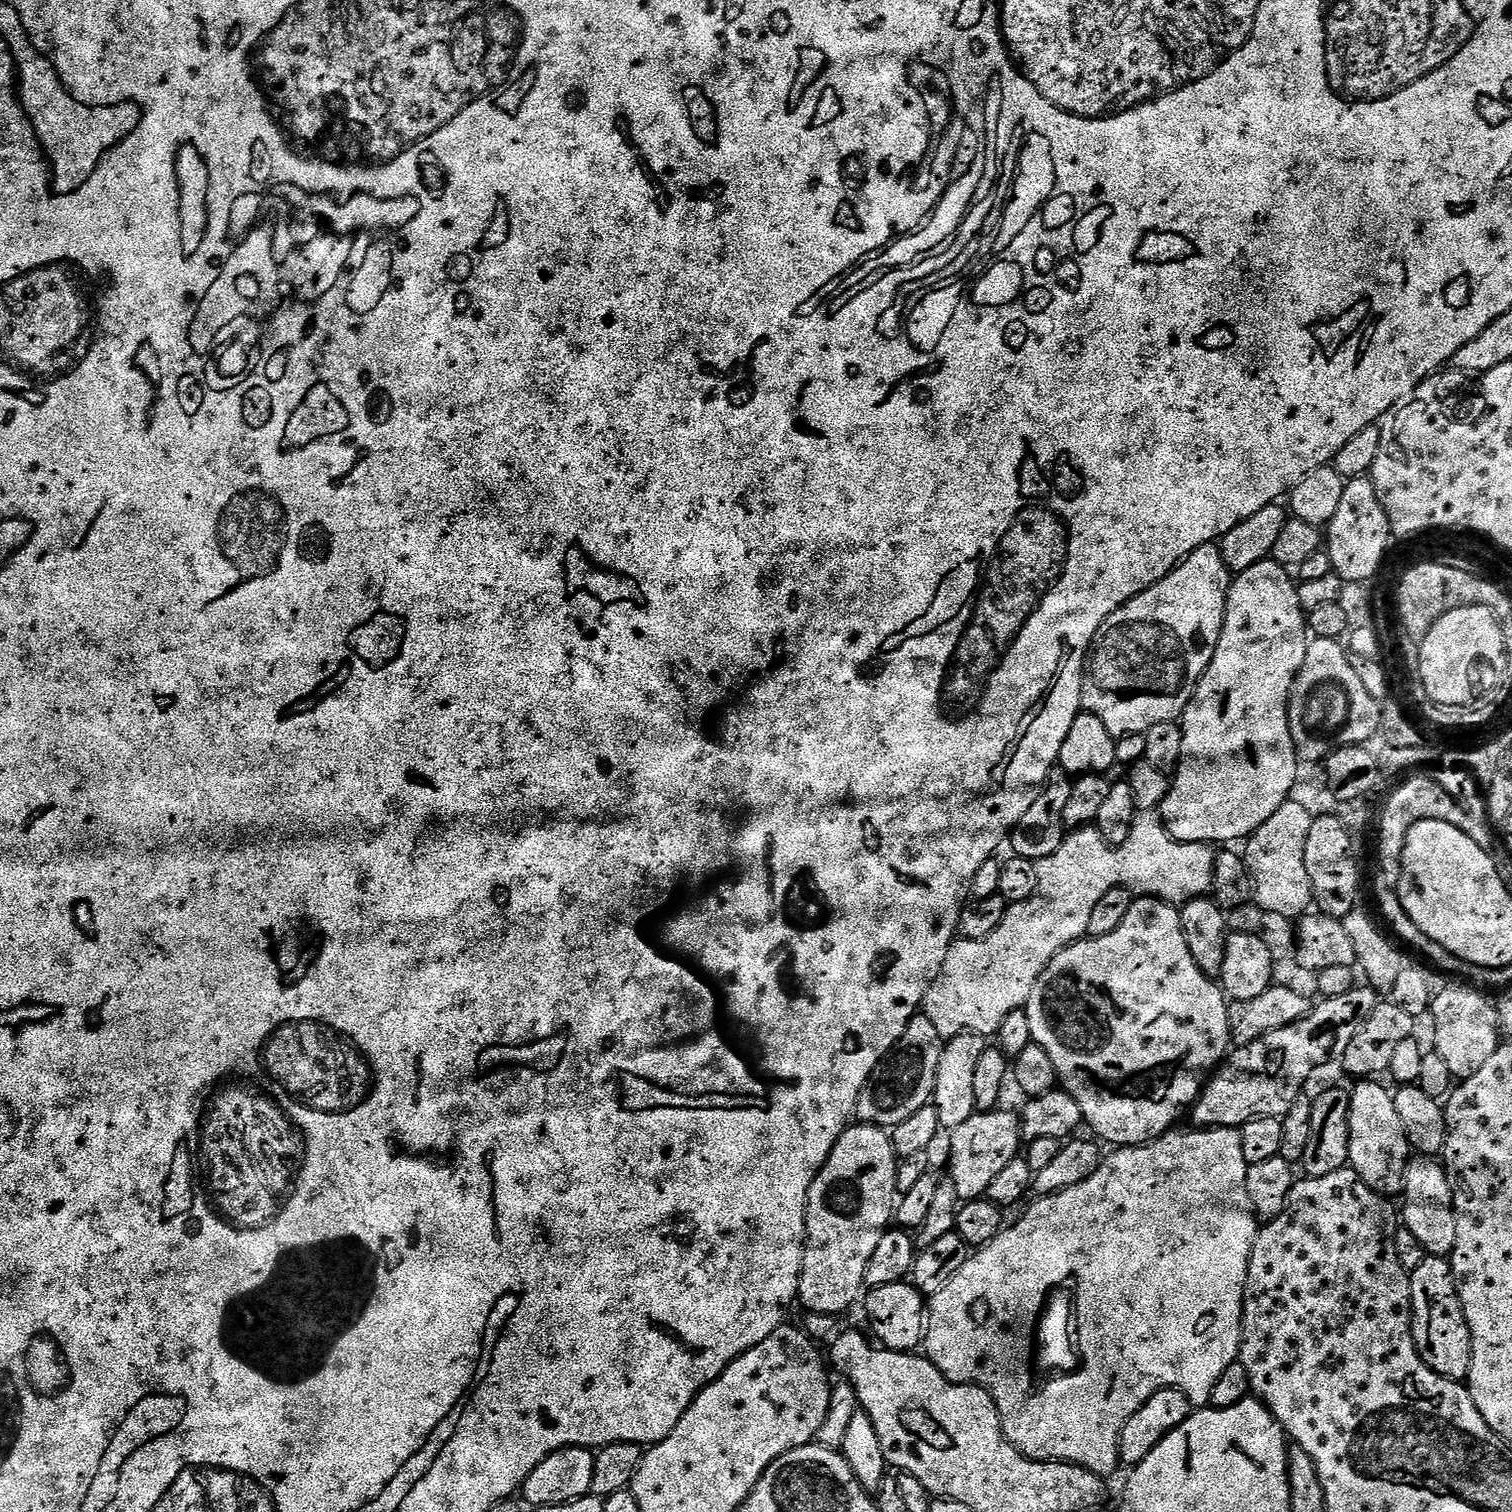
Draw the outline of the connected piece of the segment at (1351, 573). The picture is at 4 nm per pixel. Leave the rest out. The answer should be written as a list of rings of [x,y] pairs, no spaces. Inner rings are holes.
[[[1359,476],[1347,481],[1338,511],[1326,526],[1326,550],[1330,554],[1332,570],[1347,583],[1372,582],[1376,571],[1384,564],[1388,543],[1393,543],[1393,540],[1390,518],[1371,479]]]

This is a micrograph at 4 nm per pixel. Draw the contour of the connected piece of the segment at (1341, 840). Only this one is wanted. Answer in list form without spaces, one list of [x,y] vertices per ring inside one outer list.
[[[1317,815],[1310,826],[1310,838],[1306,838],[1306,874],[1310,874],[1315,907],[1323,915],[1337,918],[1351,914],[1360,896],[1360,852],[1349,825],[1341,820]]]

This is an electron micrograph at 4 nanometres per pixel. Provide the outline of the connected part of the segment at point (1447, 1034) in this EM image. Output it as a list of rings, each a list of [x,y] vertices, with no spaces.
[[[1452,984],[1441,992],[1439,989],[1435,993],[1430,1009],[1432,1028],[1436,1031],[1434,1050],[1442,1054],[1442,1058],[1450,1066],[1453,1077],[1456,1078],[1472,1076],[1478,1070],[1482,1070],[1490,1054],[1494,1054],[1494,1050],[1502,1043],[1496,1004],[1488,1001],[1482,993],[1475,992],[1472,989],[1475,987],[1460,984]]]

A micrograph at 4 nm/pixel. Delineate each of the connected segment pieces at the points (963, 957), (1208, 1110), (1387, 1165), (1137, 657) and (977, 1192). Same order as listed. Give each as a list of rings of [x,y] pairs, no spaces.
[[[1144,810],[1137,815],[1134,826],[1130,830],[1130,838],[1126,838],[1124,844],[1111,845],[1102,838],[1102,834],[1095,826],[1072,830],[1067,833],[1062,842],[1062,846],[1058,846],[1058,850],[1054,850],[1054,854],[1050,854],[1046,859],[1039,861],[1040,865],[1040,881],[1038,882],[1038,890],[1026,902],[1018,902],[1017,904],[1009,904],[1006,910],[1006,918],[1002,918],[1002,926],[998,926],[998,930],[994,930],[994,934],[986,934],[986,938],[978,938],[977,940],[957,939],[950,946],[950,950],[946,954],[946,962],[942,962],[942,970],[938,974],[938,978],[934,978],[934,982],[930,986],[930,990],[926,994],[922,1005],[922,1015],[930,1018],[930,1022],[934,1022],[938,1034],[944,1041],[953,1040],[955,1036],[961,1036],[963,1032],[976,1032],[979,1036],[985,1038],[995,1037],[996,1032],[1002,1026],[1002,1022],[1006,1022],[1006,1014],[1010,1014],[1014,1010],[1024,1008],[1028,1003],[1030,994],[1034,994],[1034,986],[1038,982],[1038,978],[1046,970],[1046,966],[1050,966],[1050,962],[1064,948],[1068,948],[1071,944],[1075,944],[1077,940],[1085,939],[1088,936],[1088,927],[1090,926],[1090,913],[1094,911],[1094,906],[1102,898],[1102,894],[1106,894],[1106,890],[1111,888],[1128,888],[1133,894],[1143,894],[1148,898],[1165,900],[1167,904],[1173,906],[1183,906],[1192,900],[1197,900],[1199,896],[1208,896],[1212,890],[1212,879],[1214,878],[1214,866],[1218,852],[1211,844],[1182,844],[1168,833],[1164,827],[1163,819],[1155,811]]]
[[[1358,986],[1350,994],[1338,994],[1319,1001],[1312,1011],[1282,1030],[1270,1030],[1262,1038],[1241,1048],[1233,1047],[1215,1072],[1201,1087],[1200,1097],[1190,1109],[1197,1129],[1239,1128],[1255,1116],[1283,1118],[1305,1091],[1304,1083],[1316,1068],[1343,1057],[1354,1034],[1366,1026],[1370,1014],[1382,1002],[1381,993],[1371,986]]]
[[[1364,1078],[1359,1081],[1357,1088],[1351,1089],[1352,1101],[1350,1102],[1350,1154],[1348,1164],[1360,1175],[1375,1192],[1385,1198],[1399,1197],[1404,1190],[1404,1175],[1408,1169],[1410,1159],[1410,1145],[1406,1138],[1406,1130],[1402,1126],[1402,1118],[1398,1118],[1398,1106],[1395,1095],[1387,1092],[1382,1085],[1376,1084],[1375,1079]]]
[[[1207,544],[1191,552],[1173,572],[1114,610],[1114,614],[1102,622],[1092,640],[1086,660],[1083,711],[1102,718],[1102,726],[1106,726],[1106,730],[1117,738],[1148,732],[1162,722],[1179,721],[1214,658],[1233,579],[1219,547]]]
[[[977,1111],[975,1116],[962,1122],[962,1126],[951,1129],[952,1145],[948,1148],[947,1175],[954,1182],[954,1190],[958,1190],[961,1201],[981,1199],[996,1175],[1021,1155],[1019,1115],[1015,1111],[1000,1111]]]

